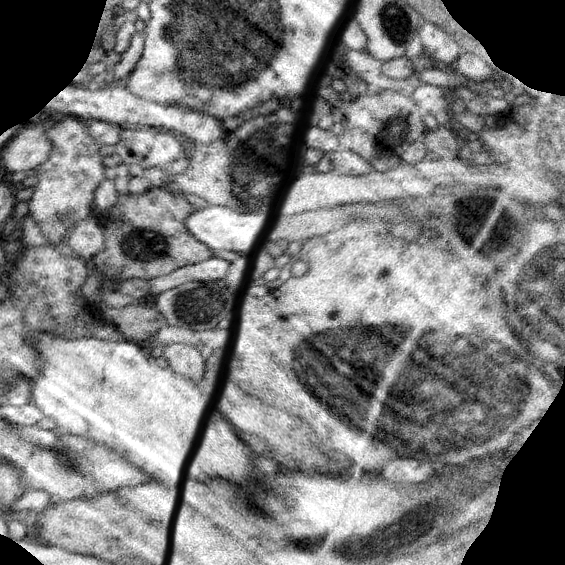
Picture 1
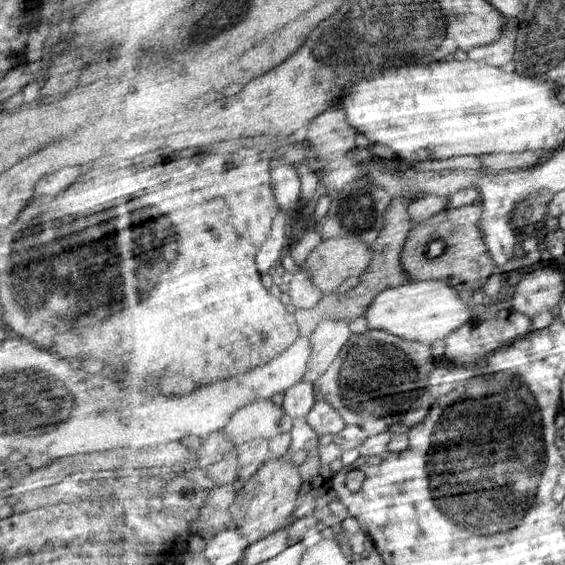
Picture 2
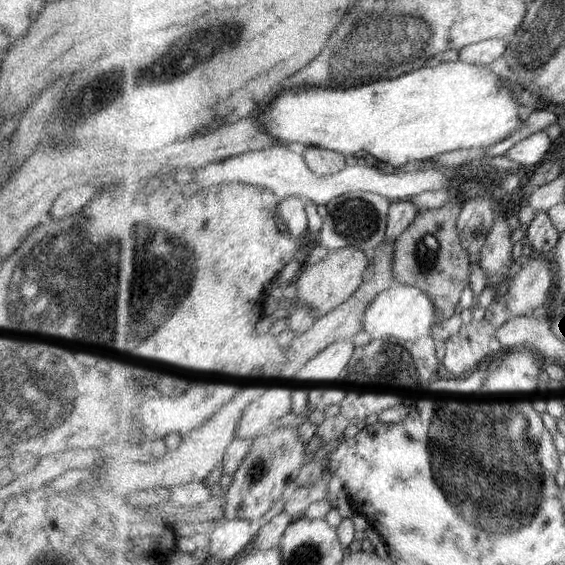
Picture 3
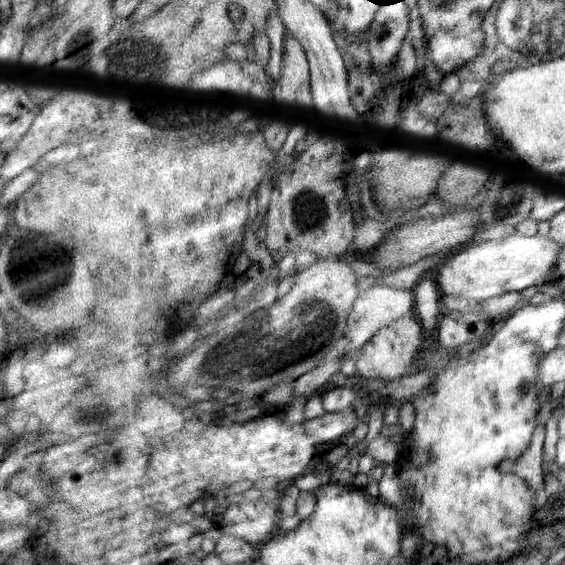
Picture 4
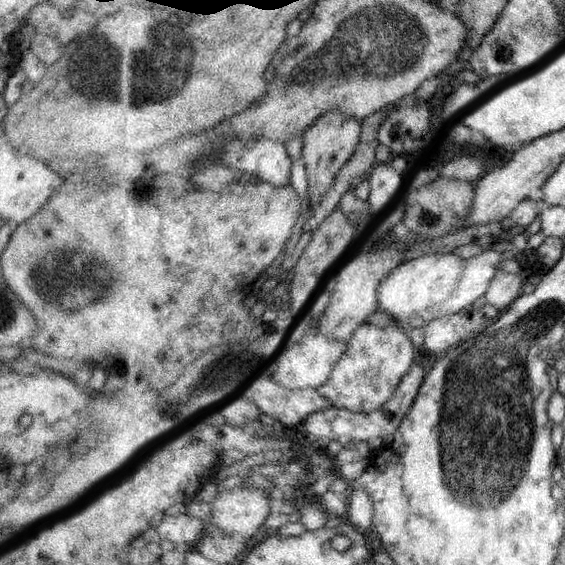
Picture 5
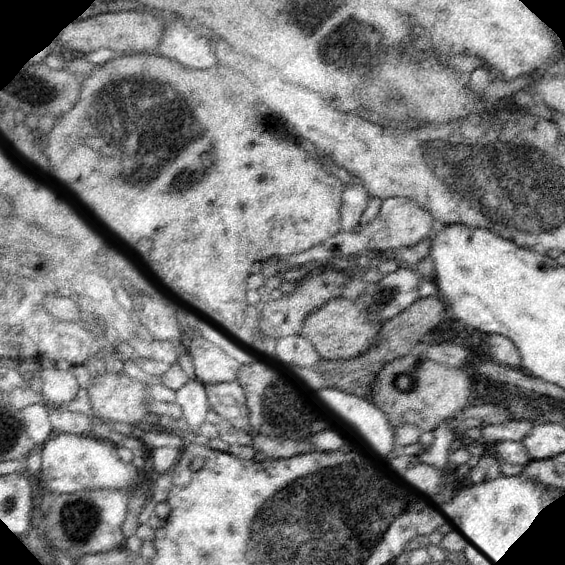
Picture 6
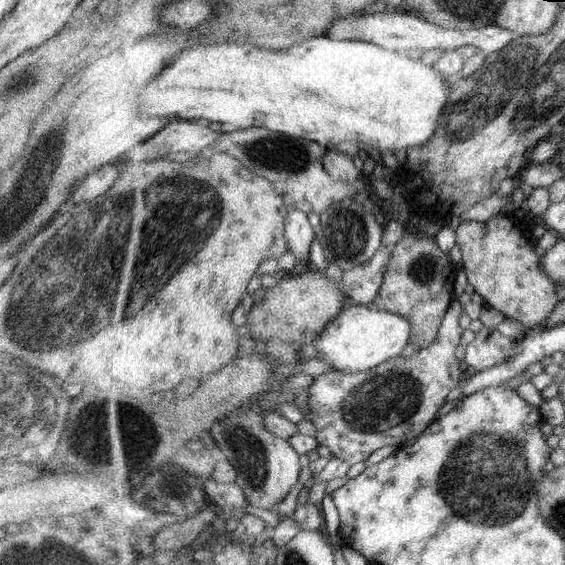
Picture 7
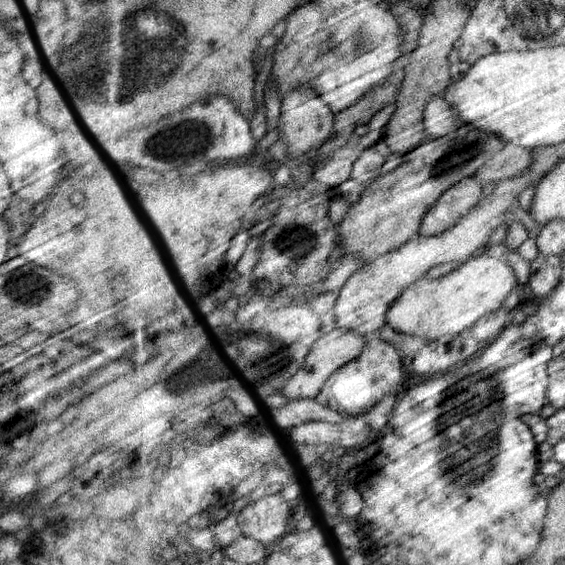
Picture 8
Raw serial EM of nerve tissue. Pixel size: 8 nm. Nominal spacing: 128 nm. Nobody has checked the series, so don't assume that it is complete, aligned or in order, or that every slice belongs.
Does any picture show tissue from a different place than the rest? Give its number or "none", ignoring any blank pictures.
none

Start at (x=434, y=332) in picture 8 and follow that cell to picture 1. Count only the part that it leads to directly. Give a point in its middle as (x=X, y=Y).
(x=224, y=229)

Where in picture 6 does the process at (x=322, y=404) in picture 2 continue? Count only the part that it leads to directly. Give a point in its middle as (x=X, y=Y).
(x=228, y=401)

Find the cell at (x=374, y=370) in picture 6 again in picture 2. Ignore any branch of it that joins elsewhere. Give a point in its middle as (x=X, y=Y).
(x=387, y=271)

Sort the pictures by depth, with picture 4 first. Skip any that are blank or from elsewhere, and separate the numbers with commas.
4, 8, 5, 6, 2, 3, 1, 7

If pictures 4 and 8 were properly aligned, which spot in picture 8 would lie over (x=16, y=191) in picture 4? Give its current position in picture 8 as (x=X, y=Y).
(x=29, y=226)

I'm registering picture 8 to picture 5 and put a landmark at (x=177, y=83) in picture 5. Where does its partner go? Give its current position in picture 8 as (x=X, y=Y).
(x=167, y=72)

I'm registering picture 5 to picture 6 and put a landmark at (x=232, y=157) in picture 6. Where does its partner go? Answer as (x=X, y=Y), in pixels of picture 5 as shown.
(x=161, y=242)

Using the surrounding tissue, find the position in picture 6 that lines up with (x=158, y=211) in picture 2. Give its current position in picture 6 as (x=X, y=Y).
(x=235, y=160)

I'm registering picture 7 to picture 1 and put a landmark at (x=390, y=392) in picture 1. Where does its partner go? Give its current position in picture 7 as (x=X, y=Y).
(x=126, y=245)

